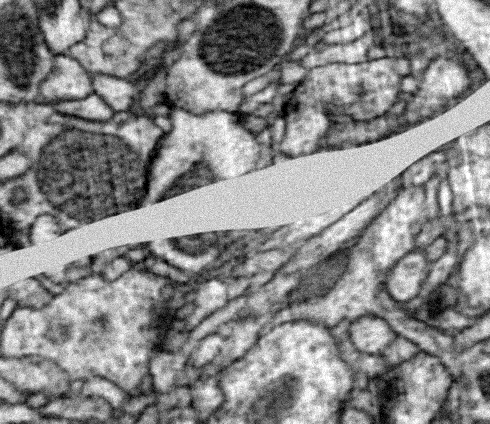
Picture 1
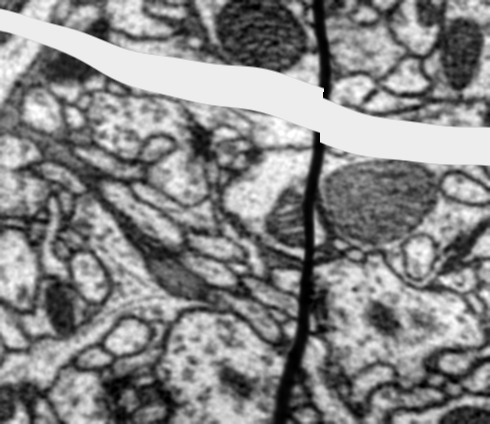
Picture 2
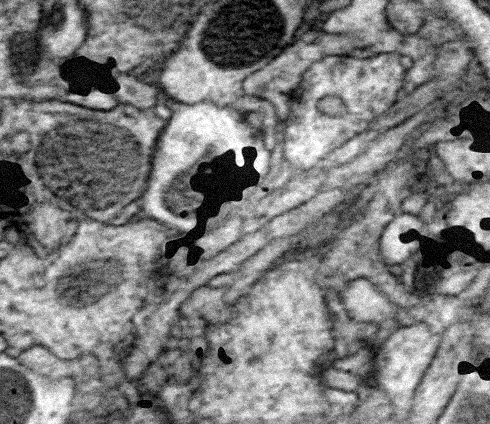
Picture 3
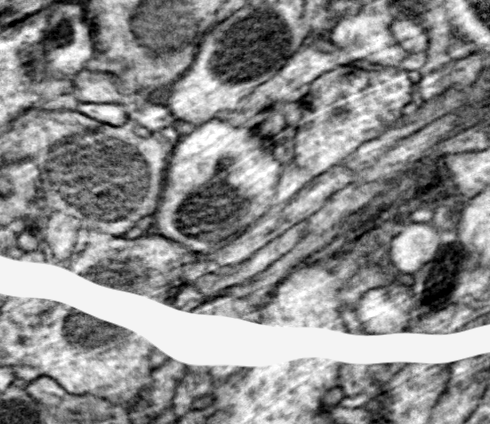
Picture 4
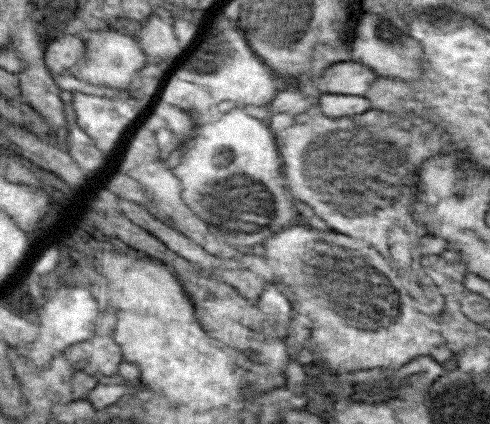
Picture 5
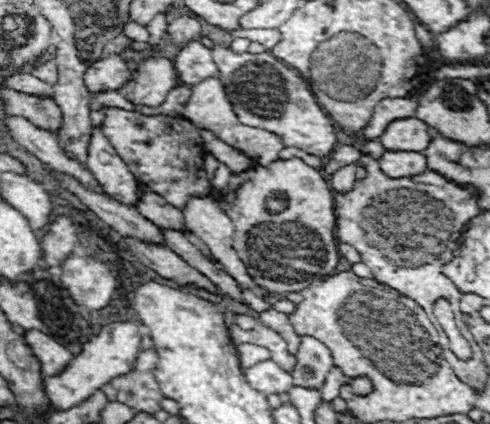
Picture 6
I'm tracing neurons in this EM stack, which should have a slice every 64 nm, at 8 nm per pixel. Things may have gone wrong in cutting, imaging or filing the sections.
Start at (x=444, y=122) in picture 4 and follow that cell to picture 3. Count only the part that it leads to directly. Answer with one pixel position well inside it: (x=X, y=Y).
(x=384, y=150)

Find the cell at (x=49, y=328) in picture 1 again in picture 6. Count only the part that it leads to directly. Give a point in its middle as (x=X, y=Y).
(x=375, y=334)

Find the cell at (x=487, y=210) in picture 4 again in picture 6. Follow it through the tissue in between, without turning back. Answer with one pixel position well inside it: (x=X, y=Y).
(x=7, y=240)

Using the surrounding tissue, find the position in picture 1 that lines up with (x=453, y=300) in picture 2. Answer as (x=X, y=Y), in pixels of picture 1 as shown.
(x=25, y=308)

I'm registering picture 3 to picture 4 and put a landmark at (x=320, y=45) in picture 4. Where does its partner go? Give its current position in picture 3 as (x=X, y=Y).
(x=312, y=36)

